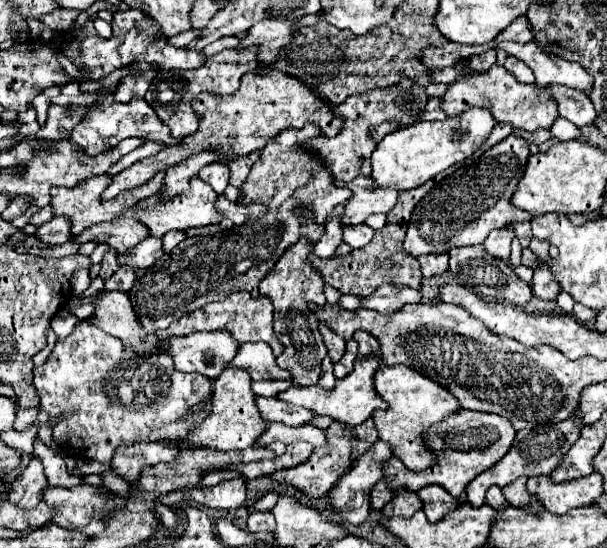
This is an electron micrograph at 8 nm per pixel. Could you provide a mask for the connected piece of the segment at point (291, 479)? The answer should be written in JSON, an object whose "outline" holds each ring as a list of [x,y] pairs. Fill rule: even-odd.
{"outline":[[[334,422],[326,432],[328,432],[326,434],[328,436],[328,448],[318,448],[312,452],[308,462],[296,466],[296,468],[274,472],[272,476],[278,482],[288,482],[292,486],[298,486],[300,490],[308,492],[312,498],[318,498],[318,496],[330,492],[336,486],[336,482],[346,474],[346,470],[352,468],[352,464],[354,464],[352,462],[352,438],[354,438],[354,434],[352,434],[352,428],[344,426],[342,422]]]}

